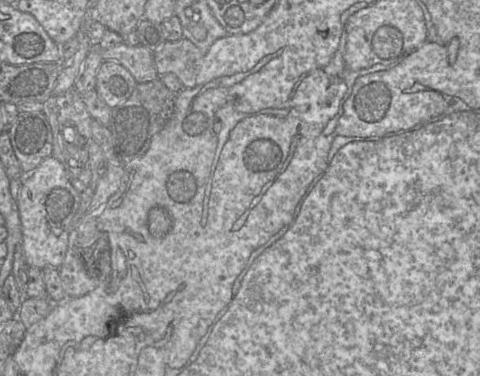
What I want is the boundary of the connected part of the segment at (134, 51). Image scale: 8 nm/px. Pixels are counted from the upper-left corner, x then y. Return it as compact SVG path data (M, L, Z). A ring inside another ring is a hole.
M121 43L112 48L100 48L102 60L112 60L123 65L138 84L158 78L153 52L145 46L133 46Z

